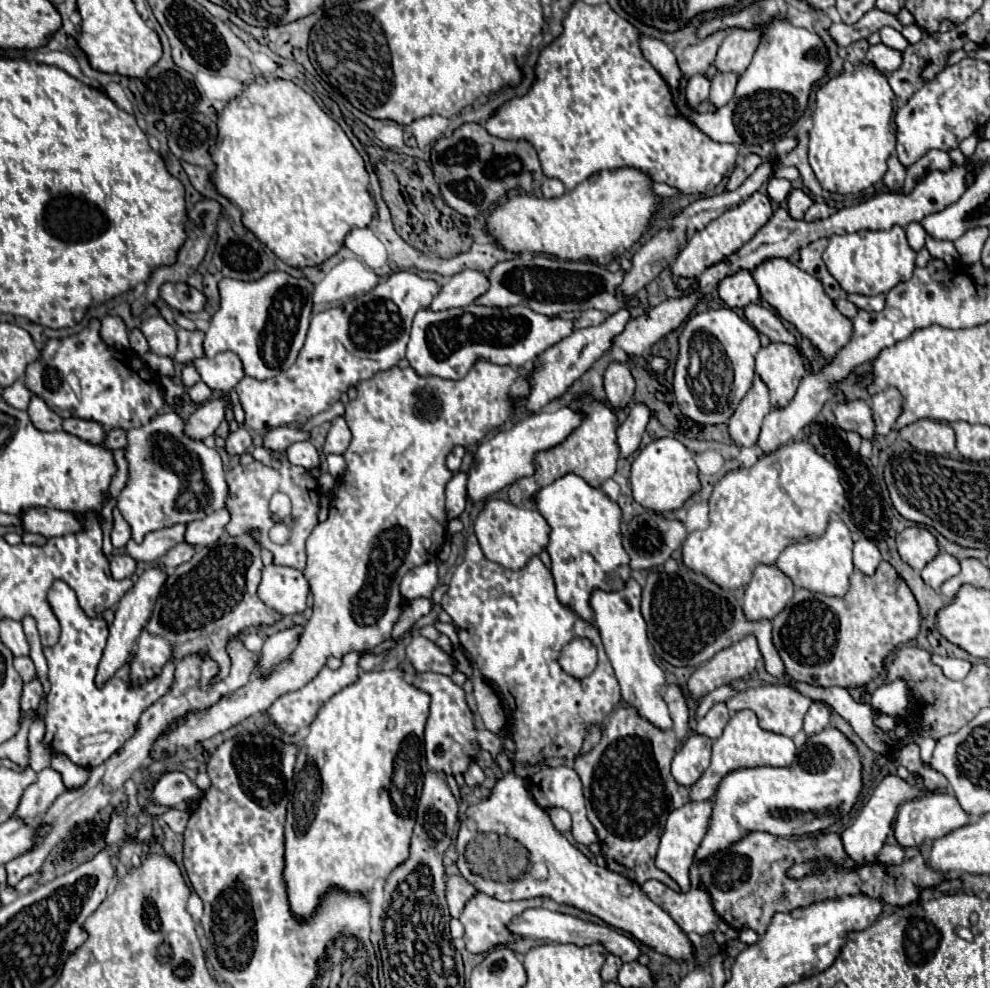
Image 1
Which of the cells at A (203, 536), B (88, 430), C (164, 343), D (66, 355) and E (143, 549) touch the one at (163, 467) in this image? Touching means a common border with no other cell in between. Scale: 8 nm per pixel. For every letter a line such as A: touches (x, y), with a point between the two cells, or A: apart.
A: touches (205, 516)
B: apart
C: apart
D: touches (147, 423)
E: touches (156, 530)

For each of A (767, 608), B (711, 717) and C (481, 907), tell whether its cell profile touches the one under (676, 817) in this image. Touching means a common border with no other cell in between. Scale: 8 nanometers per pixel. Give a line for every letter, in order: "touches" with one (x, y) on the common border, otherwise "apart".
A: apart
B: apart
C: apart

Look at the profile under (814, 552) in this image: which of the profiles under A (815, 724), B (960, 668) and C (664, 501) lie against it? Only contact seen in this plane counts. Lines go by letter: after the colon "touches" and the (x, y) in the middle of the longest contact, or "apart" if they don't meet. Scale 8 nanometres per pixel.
A: apart
B: apart
C: apart

